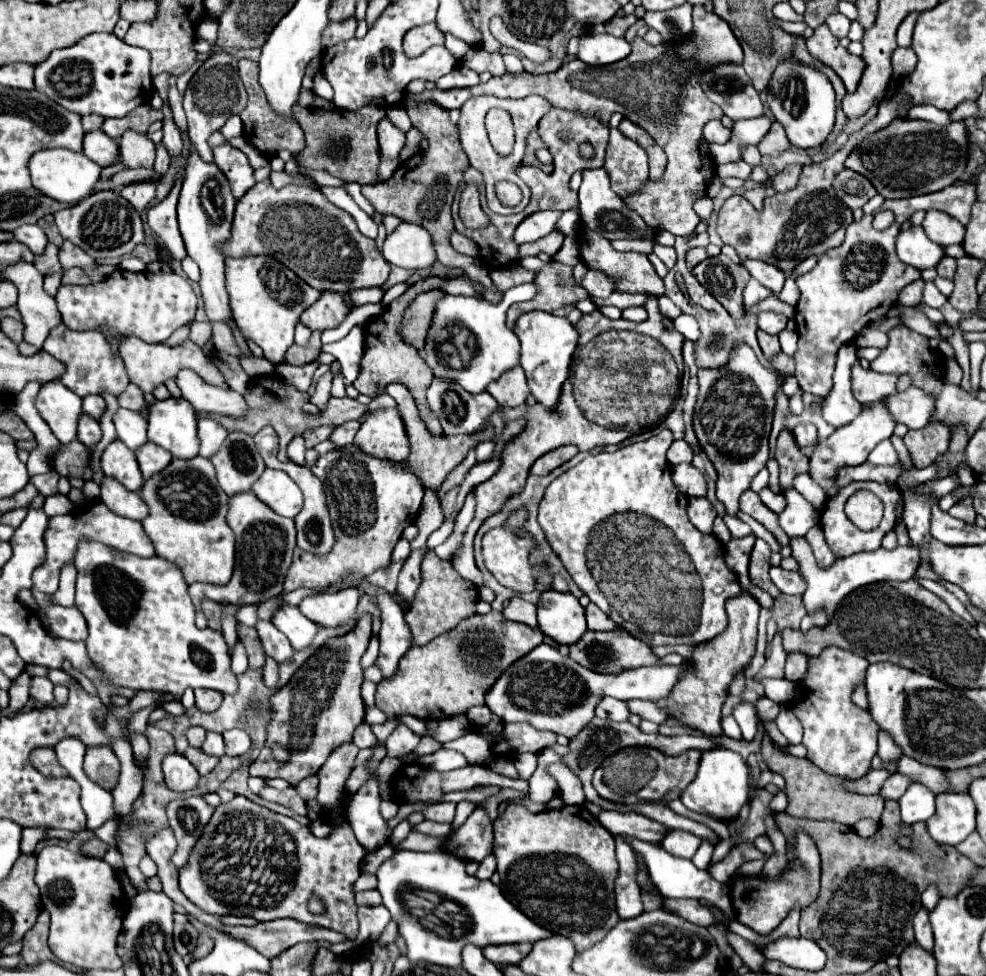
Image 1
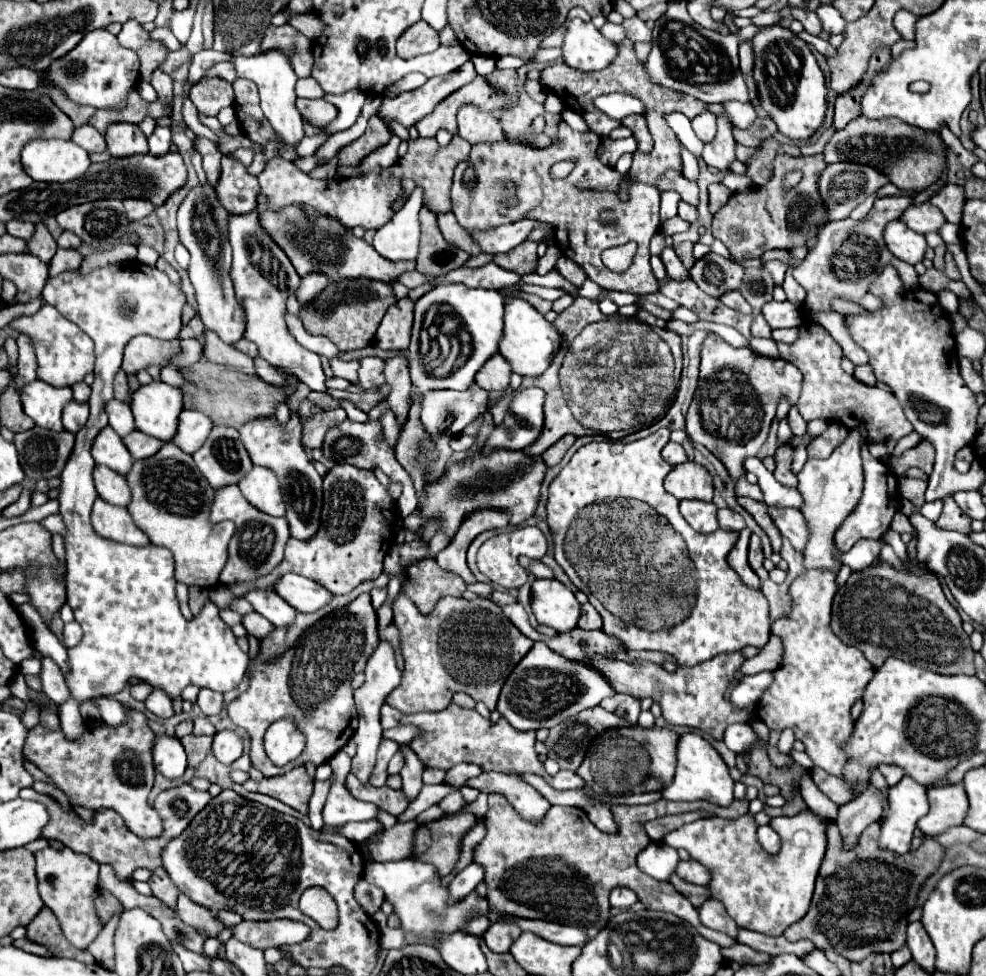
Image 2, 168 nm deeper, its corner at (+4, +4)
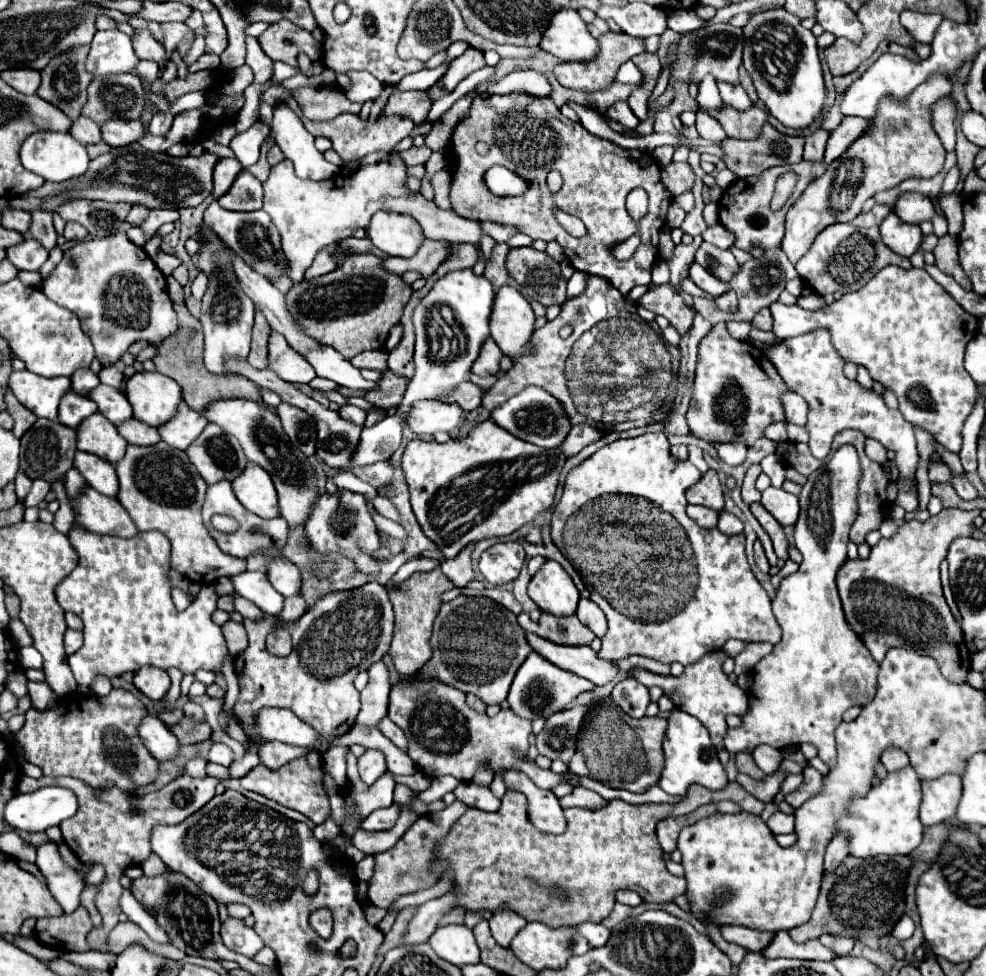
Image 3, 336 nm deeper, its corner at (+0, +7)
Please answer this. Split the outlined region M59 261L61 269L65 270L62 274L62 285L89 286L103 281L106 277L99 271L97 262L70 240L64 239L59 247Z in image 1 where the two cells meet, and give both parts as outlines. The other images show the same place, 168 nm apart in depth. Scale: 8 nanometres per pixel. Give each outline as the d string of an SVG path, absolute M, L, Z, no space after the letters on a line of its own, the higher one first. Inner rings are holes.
M64 239L64 243L59 247L59 261L61 269L64 270L74 267L81 268L93 283L103 281L106 277L105 274L101 274L101 271L99 271L97 262L70 240Z
M71 268L69 270L65 270L64 274L62 274L62 285L87 285L93 284L93 281L81 270L81 268Z

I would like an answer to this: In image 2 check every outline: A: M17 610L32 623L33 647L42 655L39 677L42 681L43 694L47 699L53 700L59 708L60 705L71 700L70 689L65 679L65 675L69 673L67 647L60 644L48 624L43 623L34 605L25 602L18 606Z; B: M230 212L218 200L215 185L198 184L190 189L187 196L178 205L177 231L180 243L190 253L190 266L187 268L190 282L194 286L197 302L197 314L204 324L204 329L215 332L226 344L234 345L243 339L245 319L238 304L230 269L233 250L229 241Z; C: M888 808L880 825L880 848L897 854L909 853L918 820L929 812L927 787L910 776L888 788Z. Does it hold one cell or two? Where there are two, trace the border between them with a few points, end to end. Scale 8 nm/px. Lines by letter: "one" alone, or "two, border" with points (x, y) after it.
A: two, border (42, 657), (49, 657), (64, 675)
B: one
C: one

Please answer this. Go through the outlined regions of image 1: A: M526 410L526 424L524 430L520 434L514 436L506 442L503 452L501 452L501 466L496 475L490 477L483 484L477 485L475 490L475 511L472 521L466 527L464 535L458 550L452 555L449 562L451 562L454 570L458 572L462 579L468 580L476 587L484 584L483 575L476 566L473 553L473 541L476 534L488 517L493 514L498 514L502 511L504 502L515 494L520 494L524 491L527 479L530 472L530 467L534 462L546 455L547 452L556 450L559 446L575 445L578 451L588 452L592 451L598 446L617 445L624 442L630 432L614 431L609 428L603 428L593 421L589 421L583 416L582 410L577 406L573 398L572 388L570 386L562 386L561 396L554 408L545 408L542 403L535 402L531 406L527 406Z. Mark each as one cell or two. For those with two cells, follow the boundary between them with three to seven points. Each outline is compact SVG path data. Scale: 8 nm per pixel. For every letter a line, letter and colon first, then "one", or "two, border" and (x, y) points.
A: one

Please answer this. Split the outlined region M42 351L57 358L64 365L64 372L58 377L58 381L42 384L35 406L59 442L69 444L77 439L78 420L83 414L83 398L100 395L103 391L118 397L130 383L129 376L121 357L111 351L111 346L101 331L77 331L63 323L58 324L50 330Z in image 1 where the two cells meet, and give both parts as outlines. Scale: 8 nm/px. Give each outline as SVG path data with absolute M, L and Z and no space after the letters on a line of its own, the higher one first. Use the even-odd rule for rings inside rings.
M63 323L58 324L50 330L42 351L48 352L64 365L64 372L58 377L58 382L82 399L89 395L100 395L103 391L118 397L130 383L121 357L111 351L111 346L101 331L77 331Z
M56 380L42 384L35 400L40 417L50 427L61 444L77 439L79 416L83 414L83 399Z

